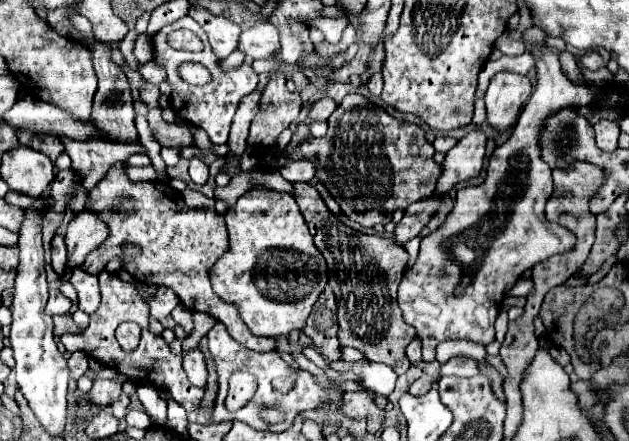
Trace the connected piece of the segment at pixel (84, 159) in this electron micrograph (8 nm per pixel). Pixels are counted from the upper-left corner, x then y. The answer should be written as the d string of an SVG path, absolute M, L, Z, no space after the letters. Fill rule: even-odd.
M61 138L65 152L71 156L79 176L83 178L85 190L93 190L93 186L107 174L107 170L115 162L127 162L127 158L135 152L145 152L141 144L121 144L121 142L67 142L67 138Z

